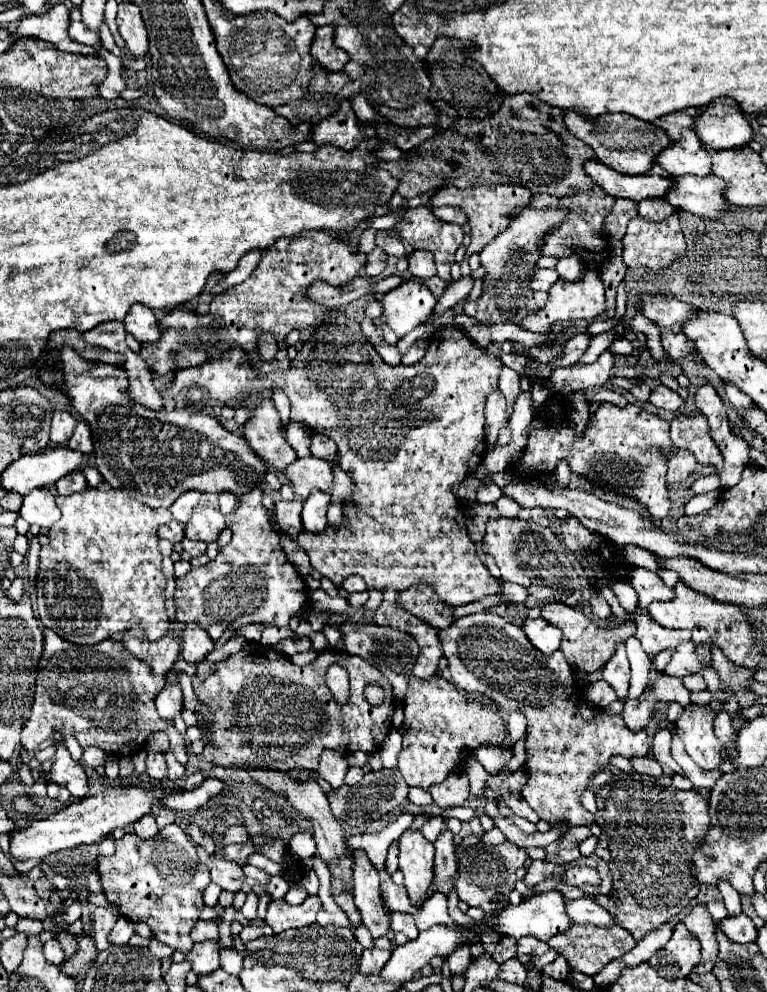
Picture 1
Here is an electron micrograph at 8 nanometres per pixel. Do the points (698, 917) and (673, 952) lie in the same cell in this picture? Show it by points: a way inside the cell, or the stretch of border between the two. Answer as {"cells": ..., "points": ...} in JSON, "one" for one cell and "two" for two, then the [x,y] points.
{"cells":"two","points":[[682,921],[687,930],[690,930],[690,933],[694,935],[700,944],[700,962],[692,969],[692,973]]}

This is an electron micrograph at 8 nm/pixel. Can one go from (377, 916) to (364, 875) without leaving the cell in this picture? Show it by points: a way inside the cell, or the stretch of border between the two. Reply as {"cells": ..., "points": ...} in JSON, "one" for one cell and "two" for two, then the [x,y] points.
{"cells":"one","points":[[361,896]]}

